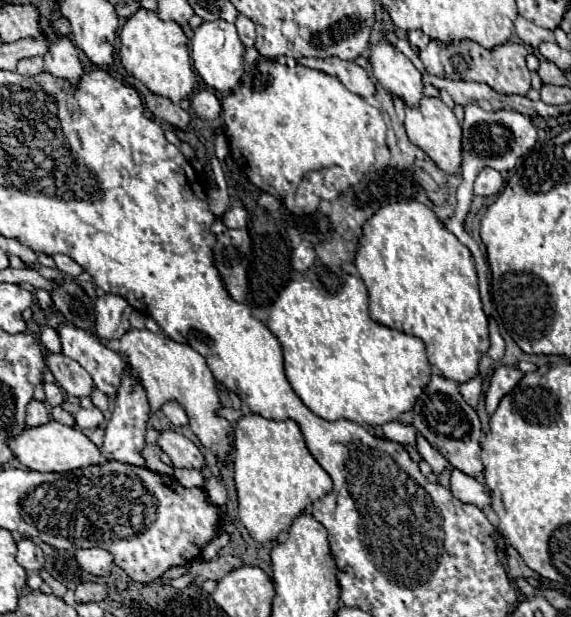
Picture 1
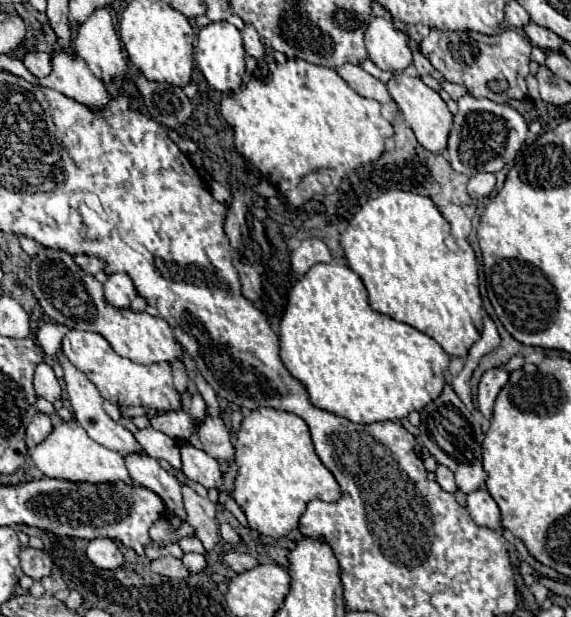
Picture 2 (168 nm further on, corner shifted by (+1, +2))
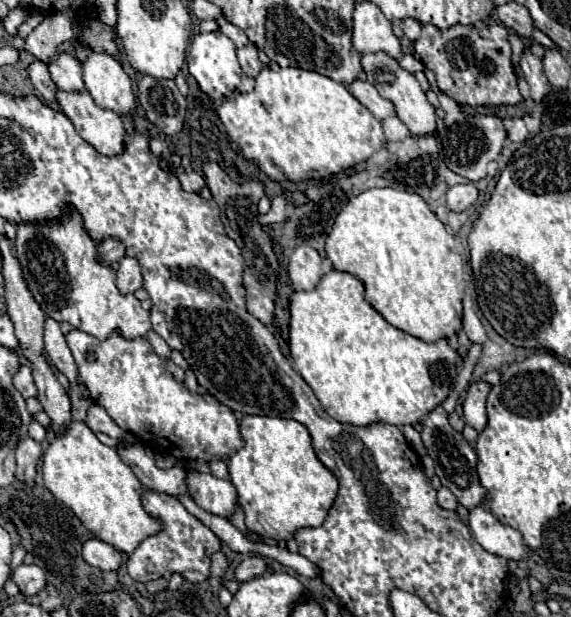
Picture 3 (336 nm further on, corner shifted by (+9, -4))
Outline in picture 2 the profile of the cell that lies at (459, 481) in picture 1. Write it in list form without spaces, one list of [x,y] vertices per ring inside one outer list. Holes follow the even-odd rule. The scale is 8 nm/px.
[[[476,489],[466,495],[466,507],[478,525],[500,529],[500,509],[486,489]]]

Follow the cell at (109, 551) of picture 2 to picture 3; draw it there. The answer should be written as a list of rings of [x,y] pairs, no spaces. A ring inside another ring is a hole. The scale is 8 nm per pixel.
[[[88,539],[82,549],[82,557],[88,565],[98,567],[102,571],[114,571],[122,563],[122,555],[116,547],[100,541],[100,539]]]

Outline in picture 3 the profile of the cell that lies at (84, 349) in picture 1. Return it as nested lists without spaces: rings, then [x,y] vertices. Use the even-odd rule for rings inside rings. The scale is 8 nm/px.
[[[72,329],[66,341],[78,367],[78,379],[88,389],[92,401],[104,407],[118,427],[136,435],[144,447],[154,453],[206,463],[216,459],[228,461],[234,451],[242,449],[242,435],[234,411],[206,391],[190,393],[166,369],[146,337],[124,339],[120,331],[112,331],[106,341],[98,341],[80,329]]]

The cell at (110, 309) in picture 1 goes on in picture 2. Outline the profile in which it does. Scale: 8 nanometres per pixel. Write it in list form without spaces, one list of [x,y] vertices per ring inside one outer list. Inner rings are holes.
[[[124,273],[110,275],[108,281],[104,283],[104,297],[106,297],[106,301],[110,301],[110,305],[114,305],[116,309],[126,309],[130,307],[132,299],[136,297],[136,291],[134,291],[134,285],[132,285],[130,277],[124,275]]]

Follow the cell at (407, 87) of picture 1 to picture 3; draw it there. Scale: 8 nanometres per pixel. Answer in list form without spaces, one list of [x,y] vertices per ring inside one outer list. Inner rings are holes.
[[[356,3],[352,11],[352,21],[352,45],[358,53],[384,51],[392,57],[400,55],[400,41],[392,33],[392,23],[382,15],[382,11],[374,3]]]

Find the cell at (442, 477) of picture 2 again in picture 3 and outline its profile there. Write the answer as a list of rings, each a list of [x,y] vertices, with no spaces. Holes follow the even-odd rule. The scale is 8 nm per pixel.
[[[440,487],[438,489],[438,505],[444,507],[444,509],[450,509],[450,511],[456,511],[458,501],[456,501],[456,497],[446,487]]]

